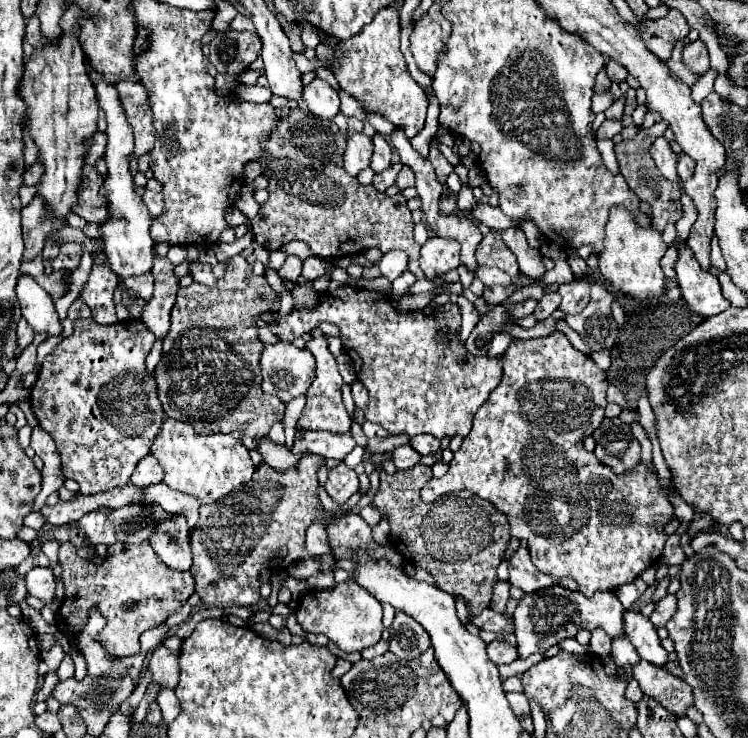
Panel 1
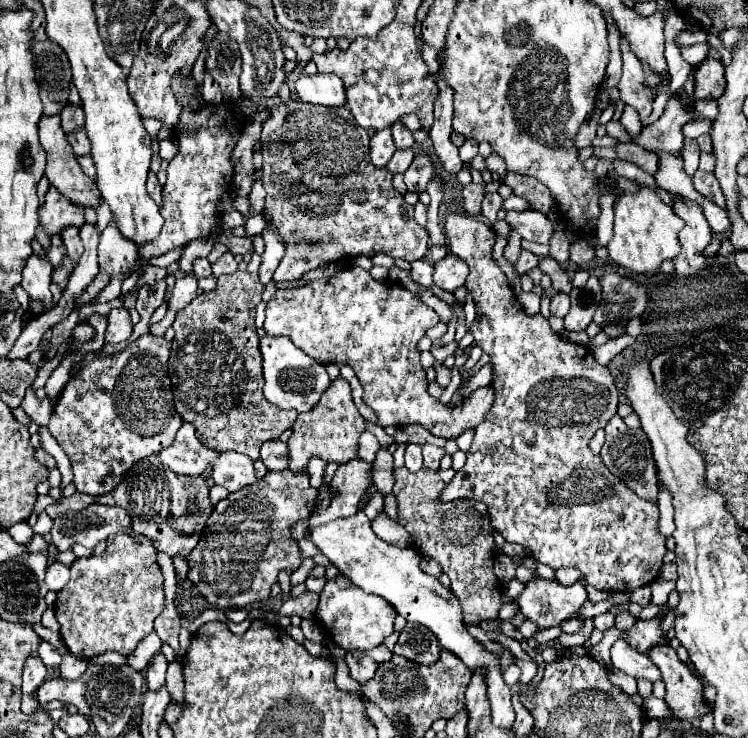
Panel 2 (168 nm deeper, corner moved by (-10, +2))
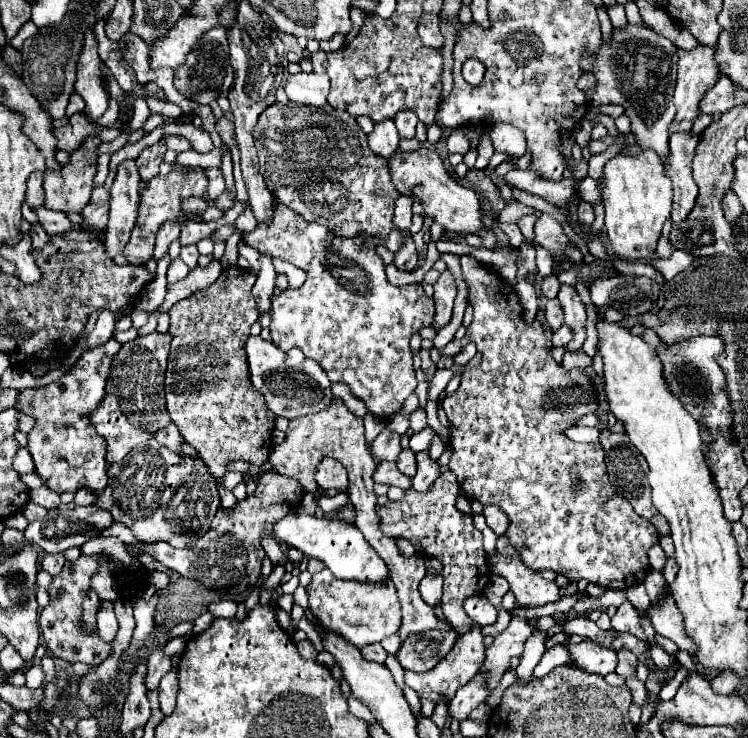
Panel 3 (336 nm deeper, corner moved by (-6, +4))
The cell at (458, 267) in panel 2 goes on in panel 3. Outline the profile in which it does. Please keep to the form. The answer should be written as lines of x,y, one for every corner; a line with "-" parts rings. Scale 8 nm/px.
446,269
440,273
436,285
434,285
434,301
436,301
436,313
432,327
438,331
440,327
448,325
452,319
452,307
454,307
454,297
456,297
456,283
452,273

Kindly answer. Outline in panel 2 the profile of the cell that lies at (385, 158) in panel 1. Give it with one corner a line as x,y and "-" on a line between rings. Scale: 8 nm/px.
394,123
394,125
392,125
392,137
394,137
396,149
408,149
408,147
412,147
412,143
414,143
410,129
406,129
402,123

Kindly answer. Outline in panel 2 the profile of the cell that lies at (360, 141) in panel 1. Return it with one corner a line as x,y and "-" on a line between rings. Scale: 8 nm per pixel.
382,129
376,131
370,139
370,161
374,167
384,167
388,163
388,159
394,155
396,147
392,141
392,133
390,129

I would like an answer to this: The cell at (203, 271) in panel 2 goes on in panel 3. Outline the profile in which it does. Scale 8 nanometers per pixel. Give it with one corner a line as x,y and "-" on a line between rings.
186,245
186,247
182,247
182,251
180,251
180,259
190,267
190,269
194,269
196,267
196,259
198,259
198,249
196,249
196,245

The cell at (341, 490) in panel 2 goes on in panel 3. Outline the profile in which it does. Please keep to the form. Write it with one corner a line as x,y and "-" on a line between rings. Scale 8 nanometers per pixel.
324,457
324,461
318,463
314,479
322,491
336,489
340,493
340,491
348,489
348,473
346,473
344,465
340,465
340,461
336,461
332,457

